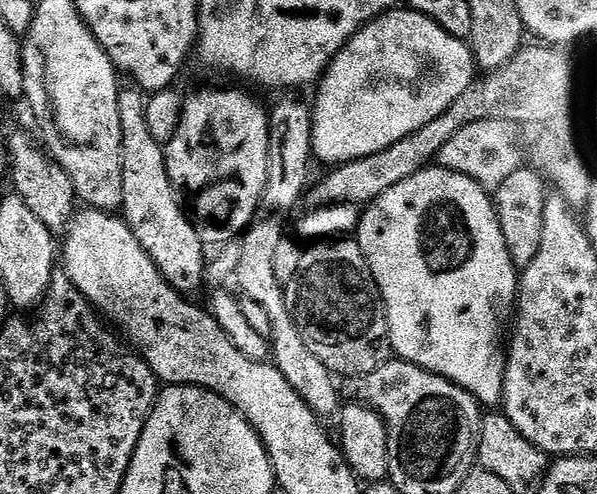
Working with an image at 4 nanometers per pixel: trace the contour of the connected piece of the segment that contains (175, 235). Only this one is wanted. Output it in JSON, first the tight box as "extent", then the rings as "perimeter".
{"extent":[118,87,208,294],"perimeter":[[[123,87],[118,93],[120,106],[120,166],[124,176],[121,219],[132,230],[136,242],[144,246],[148,258],[160,270],[160,274],[179,294],[190,294],[203,287],[208,263],[202,257],[204,245],[174,188],[170,185],[166,169],[166,153],[163,145],[152,138],[146,117],[147,97],[137,87]]]}

